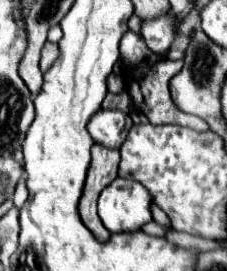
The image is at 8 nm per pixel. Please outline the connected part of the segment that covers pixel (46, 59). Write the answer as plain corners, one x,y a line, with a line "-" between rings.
45,42
43,52
41,52
41,72
47,72
47,68
53,64
57,56
57,46
53,42

